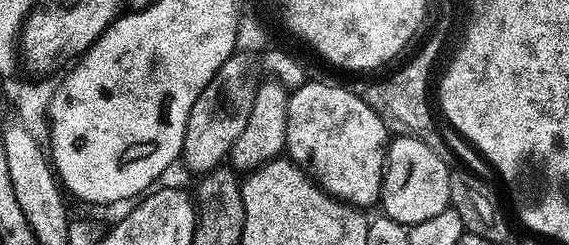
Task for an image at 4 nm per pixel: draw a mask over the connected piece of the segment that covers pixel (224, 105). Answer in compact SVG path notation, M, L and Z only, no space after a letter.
M241 54L230 56L228 62L224 62L224 66L216 70L212 82L204 86L204 94L200 94L200 98L196 98L192 105L192 114L188 114L188 126L184 130L184 146L180 157L181 163L186 163L188 171L198 172L197 174L211 172L229 157L236 138L240 138L244 125L248 123L248 114L252 114L255 87L255 81L250 81L250 72L246 69L246 60Z

